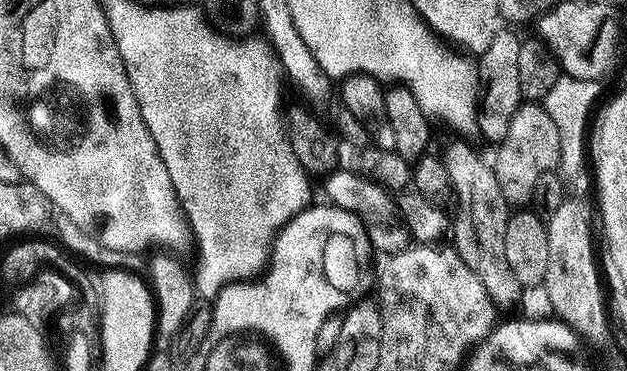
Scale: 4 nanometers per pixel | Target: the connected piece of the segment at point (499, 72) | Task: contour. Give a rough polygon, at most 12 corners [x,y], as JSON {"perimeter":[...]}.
{"perimeter":[[499,29],[476,59],[477,134],[501,141],[523,102],[520,39]]}

